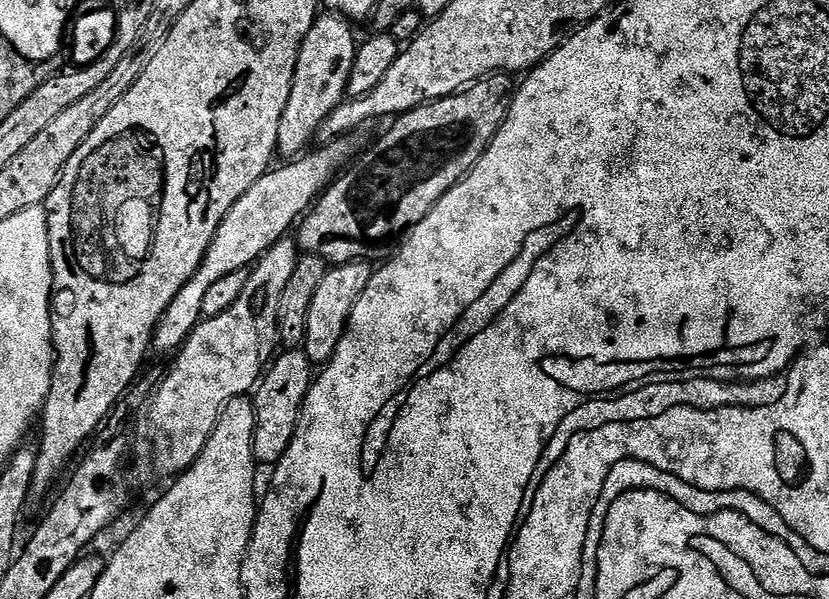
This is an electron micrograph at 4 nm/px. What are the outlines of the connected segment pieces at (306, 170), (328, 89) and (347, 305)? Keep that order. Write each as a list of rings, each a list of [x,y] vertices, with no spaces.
[[[348,138],[334,140],[317,147],[317,152],[309,151],[291,162],[284,162],[281,168],[273,167],[262,178],[258,178],[258,182],[254,182],[254,186],[250,186],[250,190],[246,190],[238,202],[234,202],[226,218],[222,218],[194,278],[190,278],[190,282],[178,290],[174,302],[166,306],[166,314],[162,314],[152,335],[153,353],[164,356],[167,352],[172,354],[179,350],[202,319],[202,298],[206,298],[210,286],[226,278],[226,274],[251,269],[265,252],[291,233],[288,232],[291,228],[293,231],[297,221],[311,209],[324,189],[337,179],[341,169],[353,159],[352,142]]]
[[[335,14],[317,15],[310,26],[298,54],[298,66],[290,86],[290,102],[286,102],[286,110],[282,110],[282,122],[278,122],[276,151],[281,157],[299,157],[309,147],[307,144],[317,139],[322,122],[334,114],[338,105],[344,103],[358,47],[358,39],[352,33],[352,28],[353,25],[343,16]]]
[[[366,260],[329,267],[326,278],[322,278],[318,291],[314,294],[314,302],[310,302],[310,314],[306,314],[306,334],[302,350],[313,365],[323,366],[331,360],[342,334],[348,328],[350,314],[358,298],[362,298],[362,290],[366,290],[373,271],[373,265]]]

